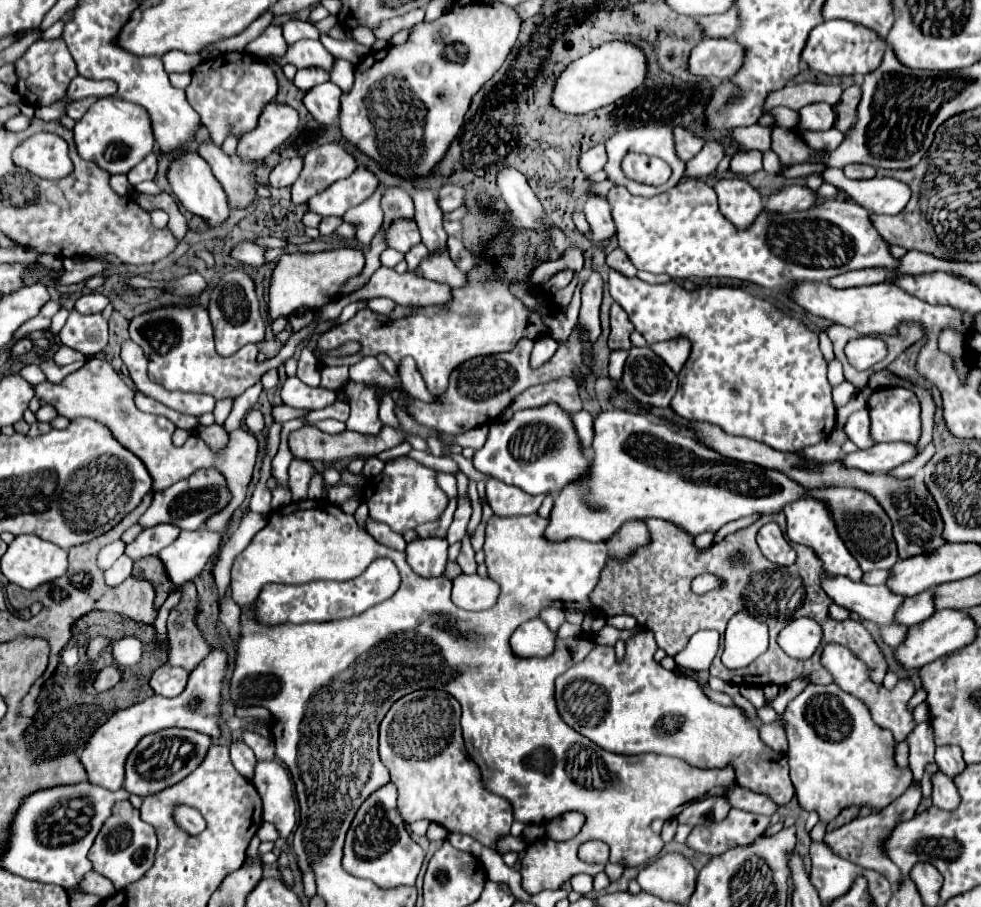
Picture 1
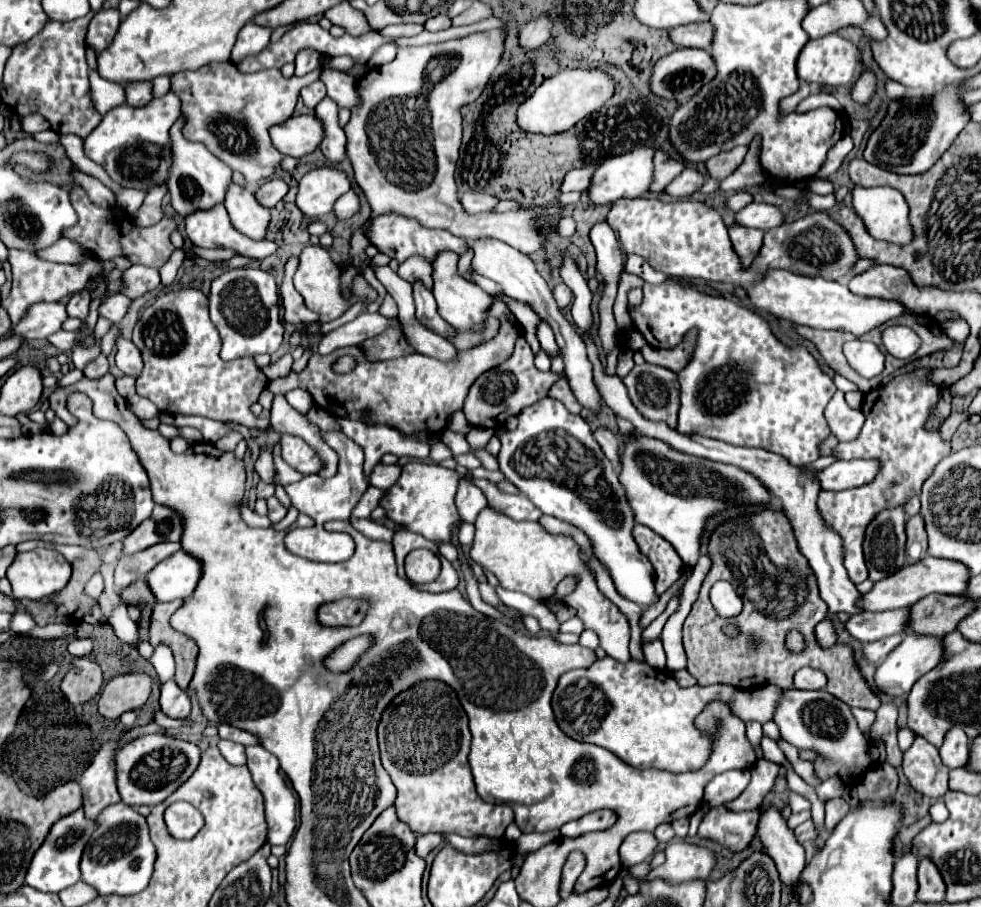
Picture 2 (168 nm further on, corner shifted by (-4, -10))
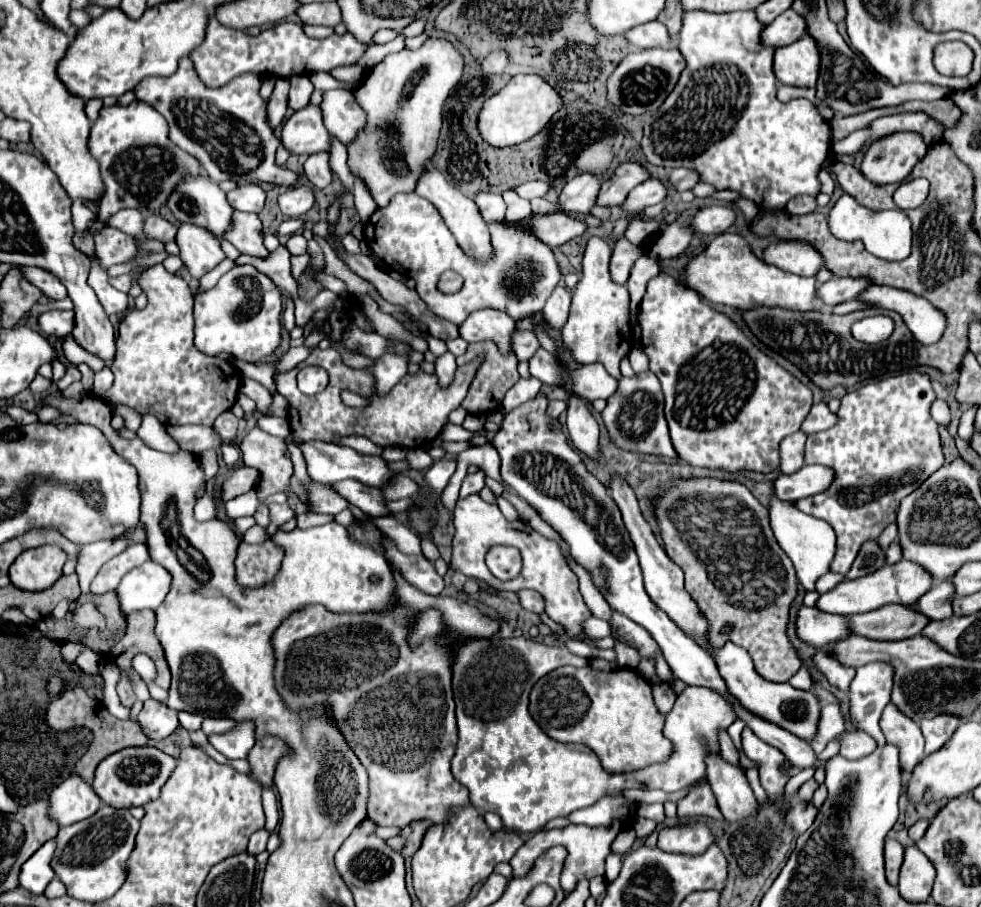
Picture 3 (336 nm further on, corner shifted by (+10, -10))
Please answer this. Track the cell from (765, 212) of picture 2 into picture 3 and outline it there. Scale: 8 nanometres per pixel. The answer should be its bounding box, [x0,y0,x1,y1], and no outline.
[691,206,737,236]

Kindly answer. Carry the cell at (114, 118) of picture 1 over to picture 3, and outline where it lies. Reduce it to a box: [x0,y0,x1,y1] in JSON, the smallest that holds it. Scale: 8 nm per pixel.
[89,102,201,226]

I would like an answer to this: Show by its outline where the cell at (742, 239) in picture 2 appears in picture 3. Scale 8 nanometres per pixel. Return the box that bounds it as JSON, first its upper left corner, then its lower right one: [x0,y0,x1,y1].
[683,234,817,312]

